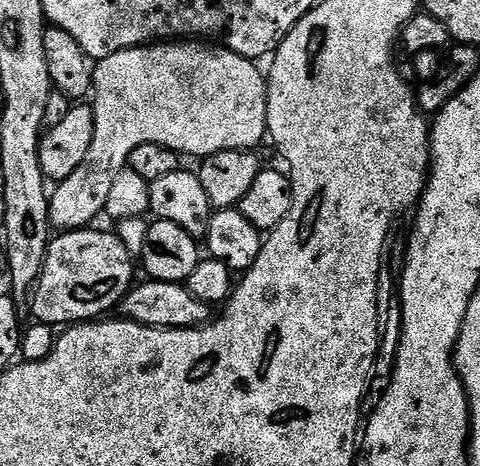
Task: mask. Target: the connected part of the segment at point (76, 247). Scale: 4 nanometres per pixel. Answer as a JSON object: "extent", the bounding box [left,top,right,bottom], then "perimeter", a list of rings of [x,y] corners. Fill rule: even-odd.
{"extent":[33,227,136,326],"perimeter":[[[97,227],[76,228],[73,232],[62,232],[55,235],[48,246],[48,254],[44,258],[44,270],[38,283],[34,286],[33,319],[40,324],[55,326],[73,326],[83,322],[94,322],[105,317],[109,308],[117,309],[123,298],[129,294],[136,283],[134,277],[135,257],[131,256],[128,246],[113,231],[97,232]]]}

